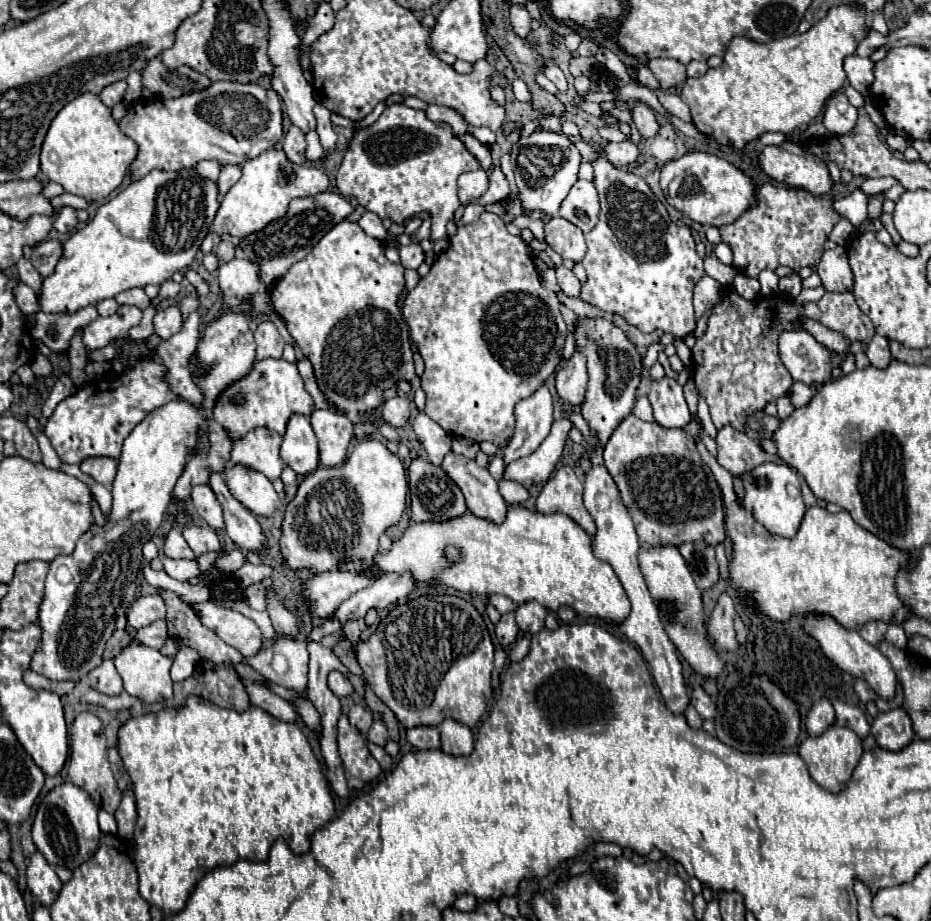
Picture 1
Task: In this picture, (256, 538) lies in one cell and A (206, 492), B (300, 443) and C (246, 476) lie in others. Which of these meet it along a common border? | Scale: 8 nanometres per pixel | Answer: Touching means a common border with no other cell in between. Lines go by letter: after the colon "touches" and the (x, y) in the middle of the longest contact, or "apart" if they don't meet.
A: touches (219, 504)
B: apart
C: touches (235, 497)

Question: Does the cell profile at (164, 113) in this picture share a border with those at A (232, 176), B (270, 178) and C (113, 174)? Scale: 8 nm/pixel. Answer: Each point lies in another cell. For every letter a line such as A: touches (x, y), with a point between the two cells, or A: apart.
A: touches (231, 163)
B: touches (259, 154)
C: touches (133, 142)

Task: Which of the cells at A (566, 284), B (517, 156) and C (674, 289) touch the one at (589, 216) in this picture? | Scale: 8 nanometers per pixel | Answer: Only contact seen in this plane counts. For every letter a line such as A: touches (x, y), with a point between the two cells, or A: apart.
A: apart
B: touches (566, 196)
C: touches (599, 209)

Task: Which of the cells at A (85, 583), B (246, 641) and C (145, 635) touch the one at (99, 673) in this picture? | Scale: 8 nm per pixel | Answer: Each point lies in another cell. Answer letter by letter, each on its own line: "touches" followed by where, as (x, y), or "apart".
A: touches (94, 668)
B: apart
C: apart

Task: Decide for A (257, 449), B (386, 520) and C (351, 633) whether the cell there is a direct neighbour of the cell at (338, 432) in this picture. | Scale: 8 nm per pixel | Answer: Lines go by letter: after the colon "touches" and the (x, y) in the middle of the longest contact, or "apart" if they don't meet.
A: apart
B: touches (342, 462)
C: apart

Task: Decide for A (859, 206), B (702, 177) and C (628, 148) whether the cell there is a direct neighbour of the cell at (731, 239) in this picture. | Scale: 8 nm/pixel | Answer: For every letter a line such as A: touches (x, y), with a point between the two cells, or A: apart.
A: touches (837, 210)
B: touches (745, 211)
C: apart

